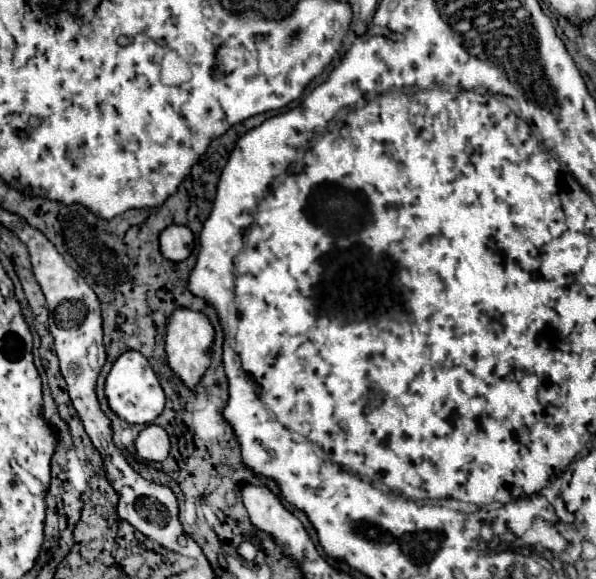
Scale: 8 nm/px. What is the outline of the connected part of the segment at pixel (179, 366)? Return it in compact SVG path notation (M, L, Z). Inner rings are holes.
M177 308L167 324L167 336L165 336L165 352L167 362L171 370L181 378L185 386L195 386L205 370L211 364L211 344L215 340L215 330L203 312L195 312L189 308Z

